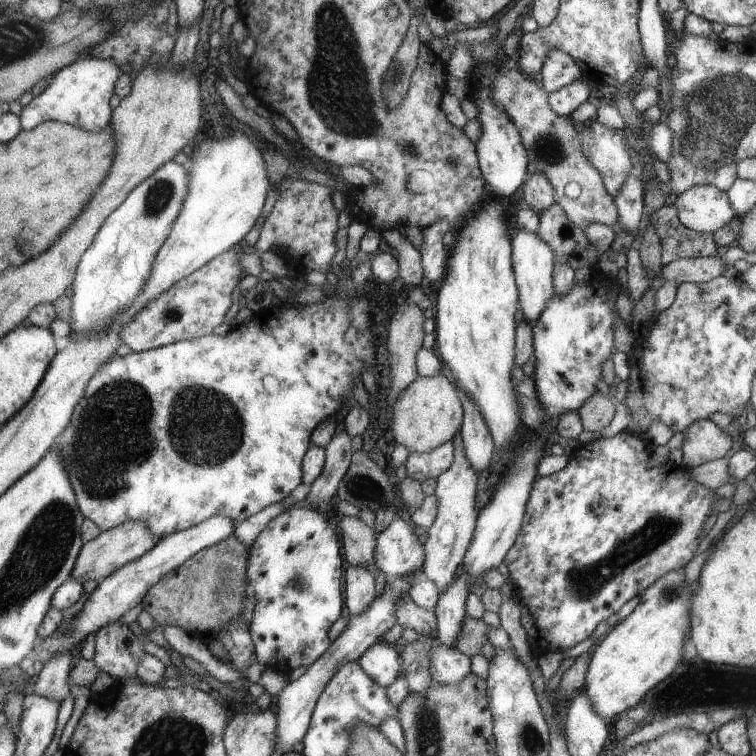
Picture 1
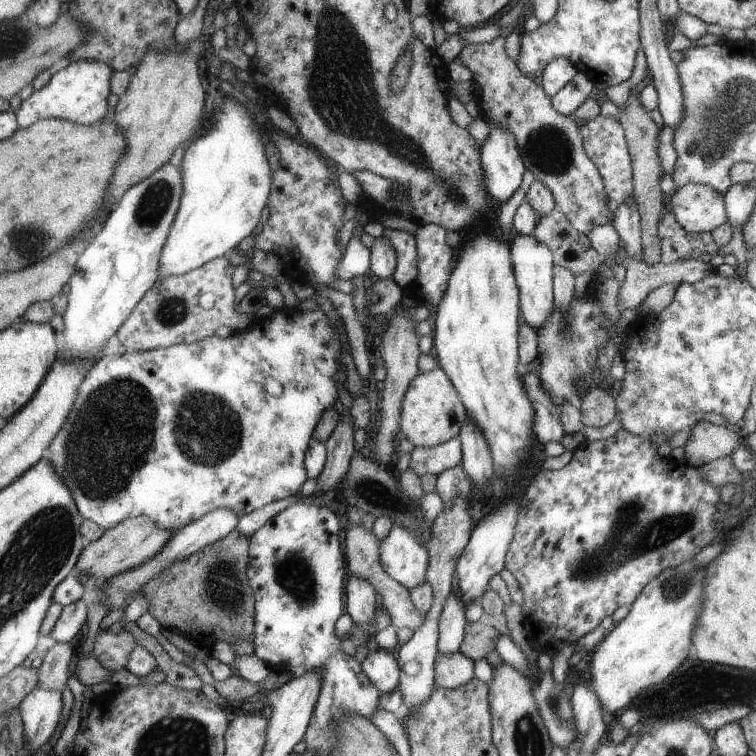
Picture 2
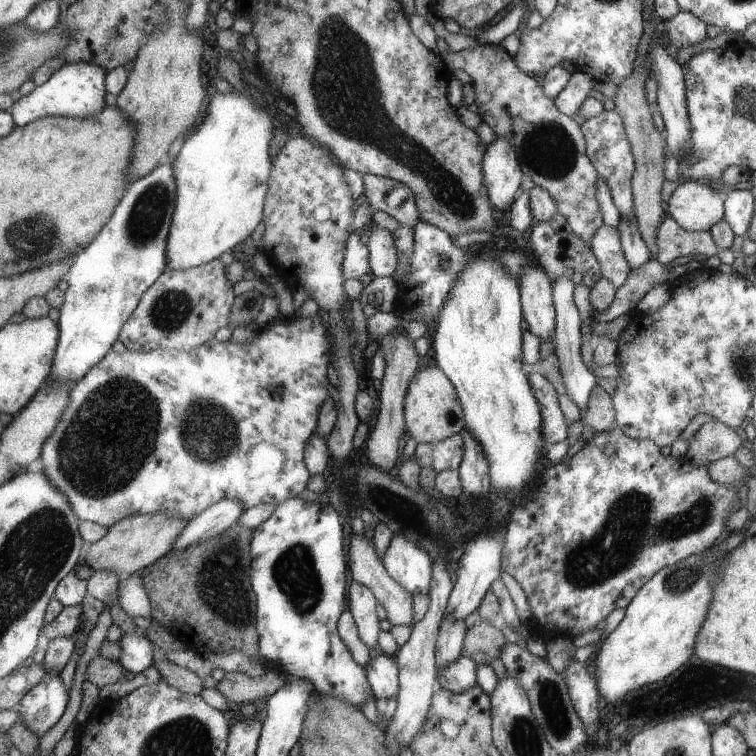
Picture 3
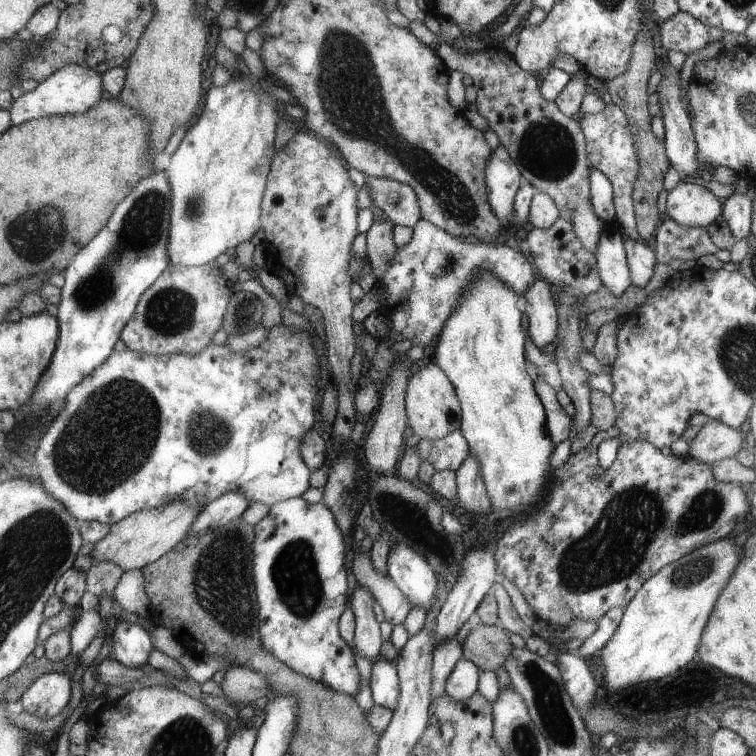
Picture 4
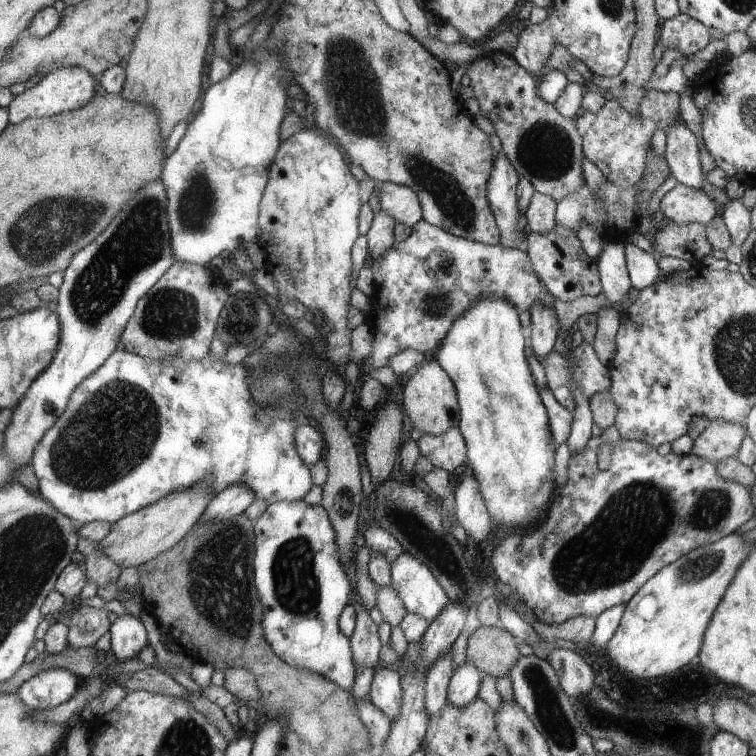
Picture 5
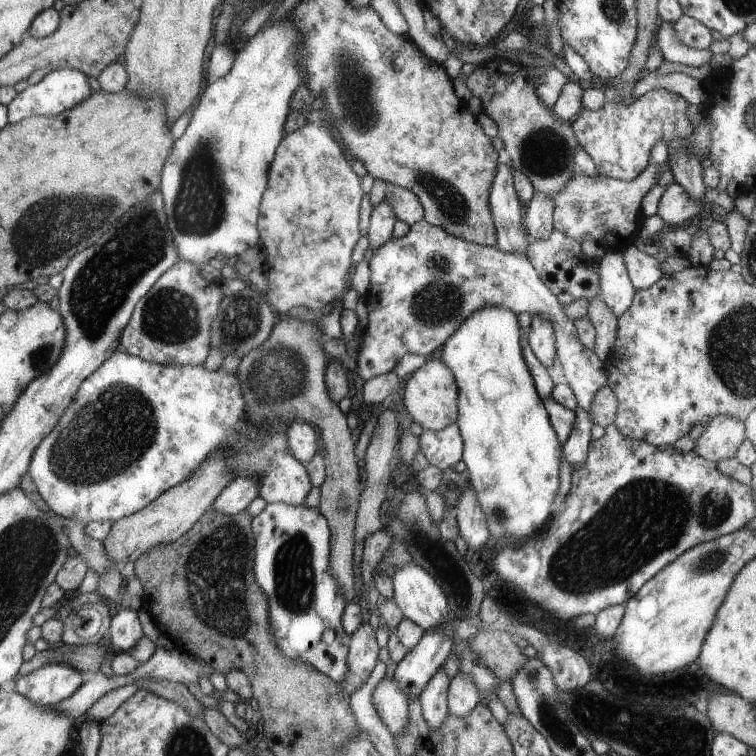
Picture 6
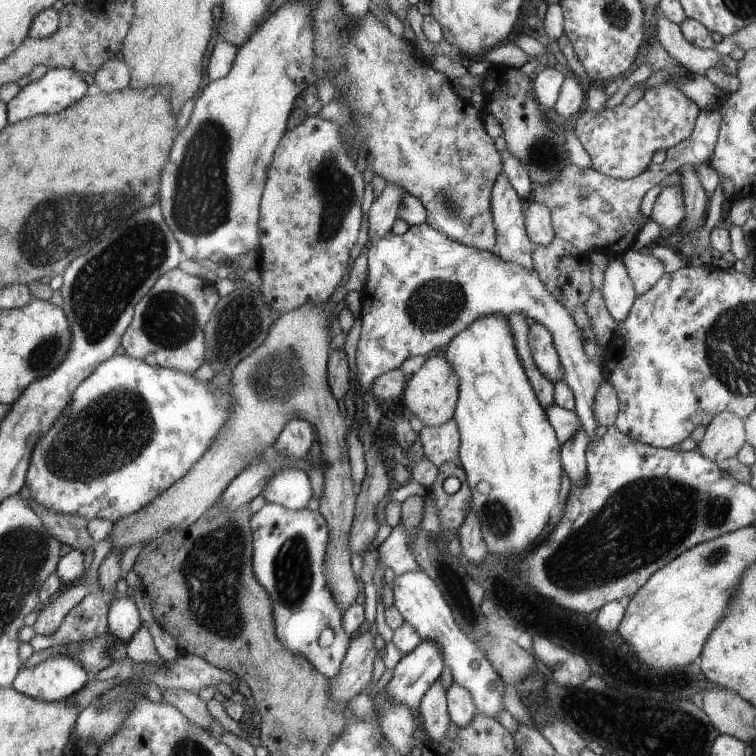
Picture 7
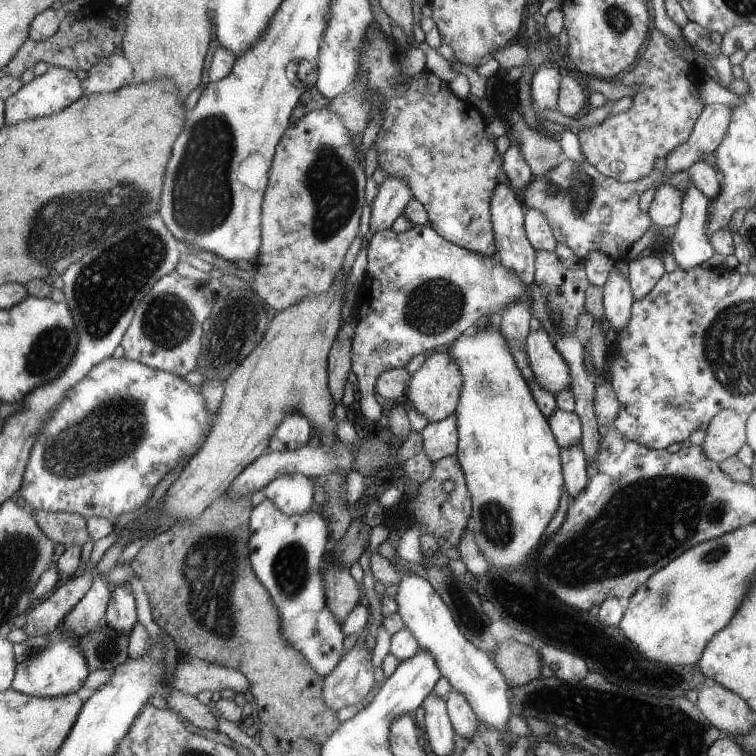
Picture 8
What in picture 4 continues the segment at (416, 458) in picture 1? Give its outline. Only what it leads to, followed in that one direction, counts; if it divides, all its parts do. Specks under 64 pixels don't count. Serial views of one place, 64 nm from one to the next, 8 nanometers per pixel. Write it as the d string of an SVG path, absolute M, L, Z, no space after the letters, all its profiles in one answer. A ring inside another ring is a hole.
M457 429L440 439L419 439L415 450L436 471L456 471L468 456L469 444Z

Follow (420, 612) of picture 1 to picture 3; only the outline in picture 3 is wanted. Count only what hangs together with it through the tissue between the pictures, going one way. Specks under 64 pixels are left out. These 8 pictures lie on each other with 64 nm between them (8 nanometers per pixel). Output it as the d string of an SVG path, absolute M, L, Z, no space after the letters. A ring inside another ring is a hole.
M348 533L347 566L350 568L352 580L369 588L376 601L383 606L386 619L391 626L412 624L412 596L386 573L383 563L378 559L372 540L365 539L363 534Z

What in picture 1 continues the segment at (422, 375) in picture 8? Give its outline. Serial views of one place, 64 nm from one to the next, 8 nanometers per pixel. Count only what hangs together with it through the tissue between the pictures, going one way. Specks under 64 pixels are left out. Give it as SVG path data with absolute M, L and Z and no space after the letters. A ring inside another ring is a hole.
M443 374L435 376L417 376L395 400L393 404L393 422L389 425L389 430L393 435L393 440L400 446L405 446L411 452L429 452L445 442L452 441L458 434L462 426L463 418L463 394L460 394L454 383Z

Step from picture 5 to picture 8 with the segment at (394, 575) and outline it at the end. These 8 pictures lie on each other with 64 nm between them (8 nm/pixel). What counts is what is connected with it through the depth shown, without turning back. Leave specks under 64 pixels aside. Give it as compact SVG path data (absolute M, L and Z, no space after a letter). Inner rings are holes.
M413 573L402 575L394 599L404 626L411 631L419 648L428 650L432 654L450 688L463 694L479 723L504 732L506 736L504 741L512 747L516 738L506 728L507 718L511 715L507 697L509 687L492 658L473 646L459 628L456 628L450 608L442 602L442 598L427 578Z

